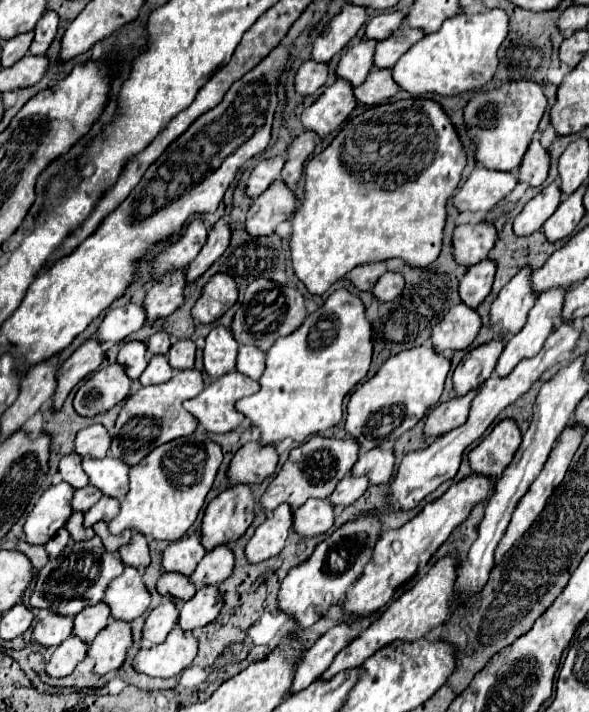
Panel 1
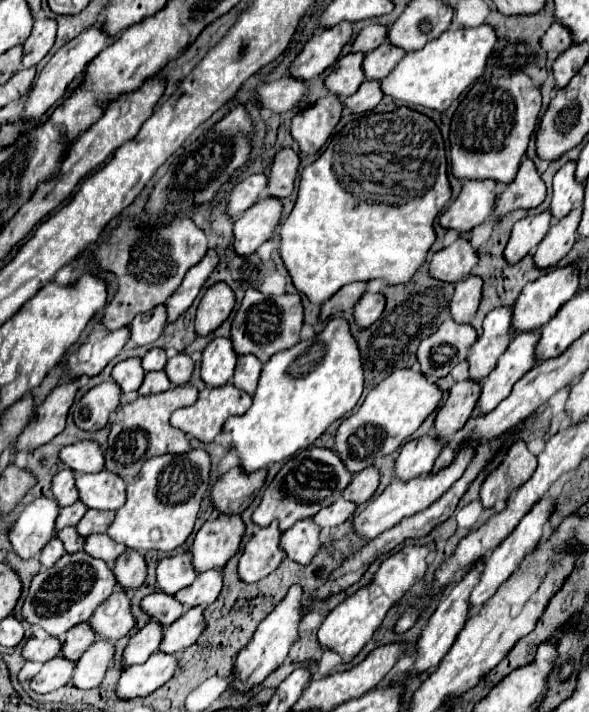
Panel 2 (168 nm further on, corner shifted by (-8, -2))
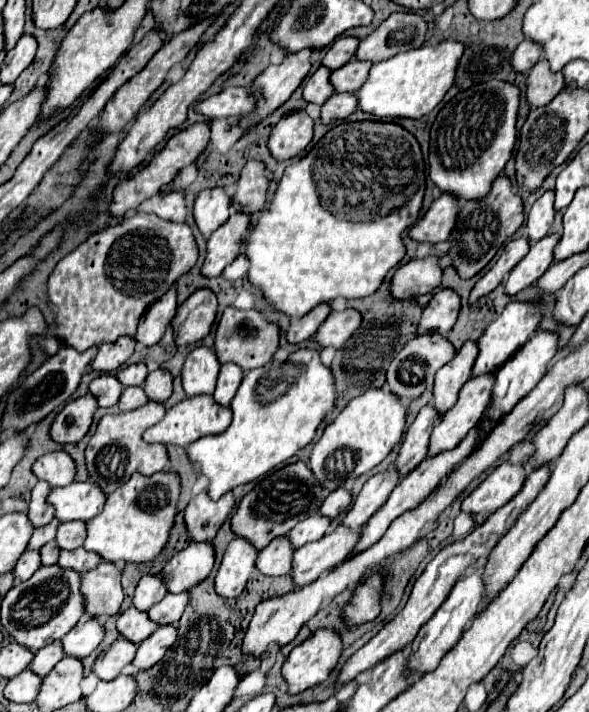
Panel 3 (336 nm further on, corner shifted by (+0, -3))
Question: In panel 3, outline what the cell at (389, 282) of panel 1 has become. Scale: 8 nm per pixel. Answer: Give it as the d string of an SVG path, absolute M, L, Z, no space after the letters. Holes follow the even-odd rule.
M351 307L331 313L315 335L319 347L333 345L333 347L341 349L345 345L345 341L351 337L351 333L355 333L355 329L359 329L359 321L361 321L361 317L359 317L357 309L351 309Z

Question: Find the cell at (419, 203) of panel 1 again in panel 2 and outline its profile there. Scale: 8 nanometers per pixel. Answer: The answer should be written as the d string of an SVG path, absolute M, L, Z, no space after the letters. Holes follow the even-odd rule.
M327 148L299 176L295 206L279 228L279 256L293 286L313 304L323 304L351 282L385 280L387 286L405 284L435 242L433 222L449 198L447 172L439 172L439 180L435 180L435 188L427 196L419 196L419 200L411 200L403 208L375 208L375 204L361 202L335 184L335 176L331 176L331 148Z

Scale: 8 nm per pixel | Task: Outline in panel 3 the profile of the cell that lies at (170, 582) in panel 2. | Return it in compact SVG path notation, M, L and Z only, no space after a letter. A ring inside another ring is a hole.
M145 575L141 577L135 597L133 597L133 607L139 611L149 611L151 605L159 603L167 595L167 585L163 585L163 577L157 575Z

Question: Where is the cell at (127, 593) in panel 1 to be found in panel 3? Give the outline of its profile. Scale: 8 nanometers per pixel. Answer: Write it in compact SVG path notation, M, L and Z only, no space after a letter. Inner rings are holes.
M85 615L61 641L63 641L65 655L83 659L97 649L97 645L103 641L103 637L105 637L105 627L103 627L101 619Z

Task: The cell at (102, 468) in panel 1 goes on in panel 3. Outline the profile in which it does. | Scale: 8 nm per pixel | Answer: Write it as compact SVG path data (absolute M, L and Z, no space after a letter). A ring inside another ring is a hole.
M91 479L73 481L67 487L55 487L49 493L49 503L55 505L55 517L59 521L89 521L105 505L105 493Z

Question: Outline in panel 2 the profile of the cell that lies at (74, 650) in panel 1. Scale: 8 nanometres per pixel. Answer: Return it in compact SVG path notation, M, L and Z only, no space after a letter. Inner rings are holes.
M57 656L57 658L49 660L47 664L43 664L43 668L31 678L29 686L37 694L53 692L71 680L71 668L75 668L75 664L71 664L71 660L59 660L59 656Z

